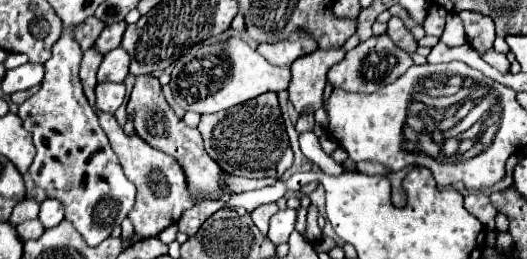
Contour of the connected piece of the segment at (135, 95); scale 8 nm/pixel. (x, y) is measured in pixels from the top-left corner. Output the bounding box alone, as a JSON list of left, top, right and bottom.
[128,76,234,236]

